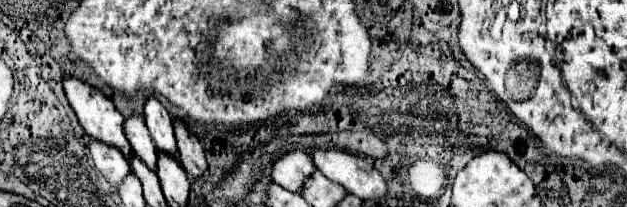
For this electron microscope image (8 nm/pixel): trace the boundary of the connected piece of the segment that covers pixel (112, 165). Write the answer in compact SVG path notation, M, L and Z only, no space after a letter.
M94 138L90 140L88 148L90 148L90 156L92 156L96 168L116 188L116 182L120 182L120 178L124 178L124 174L130 172L128 162L124 160L124 154L116 146L94 140Z

